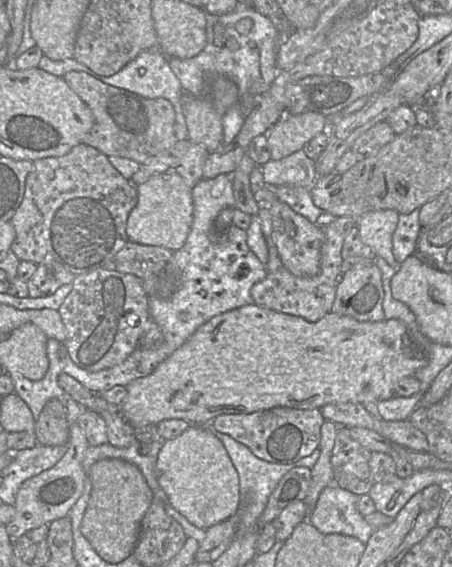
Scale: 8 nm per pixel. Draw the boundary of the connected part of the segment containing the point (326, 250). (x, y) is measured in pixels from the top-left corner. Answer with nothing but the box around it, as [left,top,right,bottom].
[250,216,357,322]

